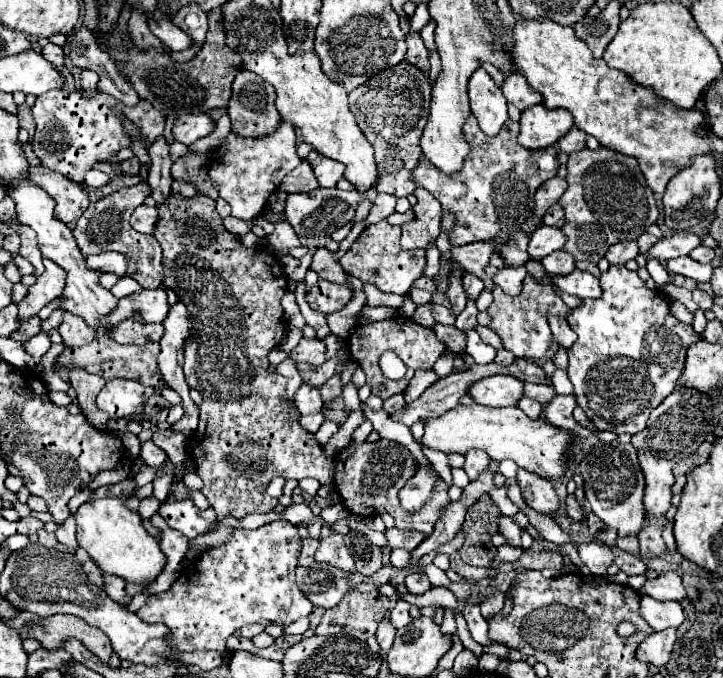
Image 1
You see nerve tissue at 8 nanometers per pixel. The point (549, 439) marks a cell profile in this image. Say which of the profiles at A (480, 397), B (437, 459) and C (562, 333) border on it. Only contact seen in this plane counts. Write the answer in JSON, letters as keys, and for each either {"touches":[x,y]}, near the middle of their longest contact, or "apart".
{"A":{"touches":[494,407]},"B":{"touches":[435,449]},"C":"apart"}

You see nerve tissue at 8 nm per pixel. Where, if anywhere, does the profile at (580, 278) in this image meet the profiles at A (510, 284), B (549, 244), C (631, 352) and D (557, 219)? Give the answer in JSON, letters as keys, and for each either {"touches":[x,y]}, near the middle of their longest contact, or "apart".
{"A":"apart","B":"apart","C":{"touches":[599,296]},"D":"apart"}

